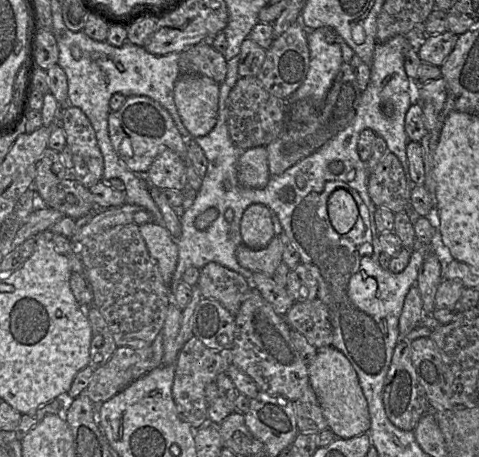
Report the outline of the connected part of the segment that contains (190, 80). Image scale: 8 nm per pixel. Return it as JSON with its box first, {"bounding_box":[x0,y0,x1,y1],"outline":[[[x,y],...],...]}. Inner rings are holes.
{"bounding_box":[174,74,220,138],"outline":[[[180,74],[174,85],[174,103],[193,138],[208,134],[216,124],[220,84],[201,74]]]}

